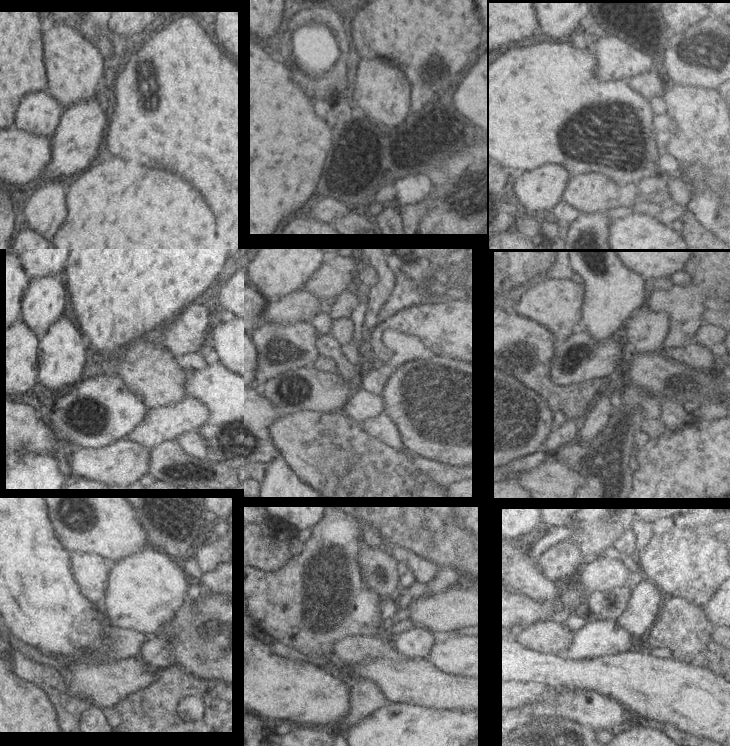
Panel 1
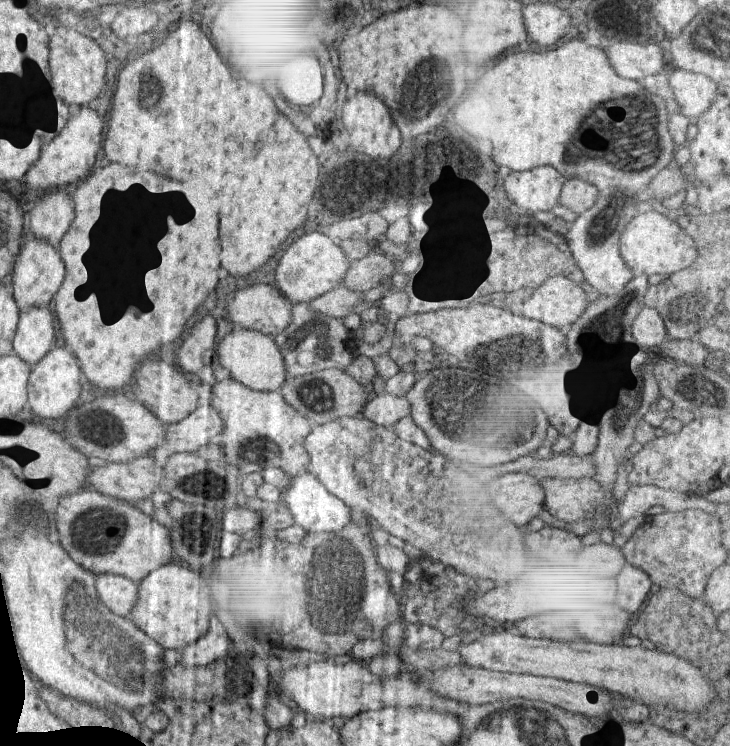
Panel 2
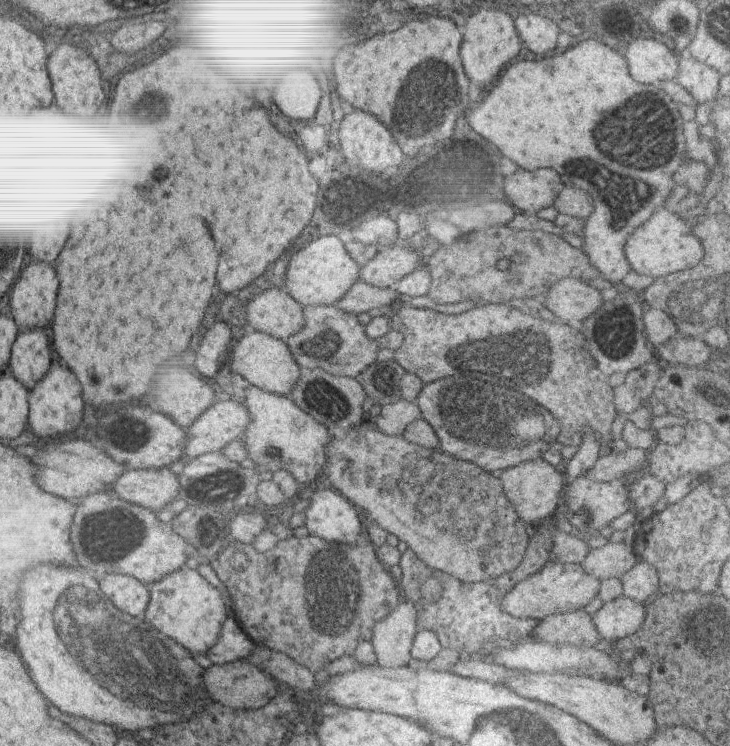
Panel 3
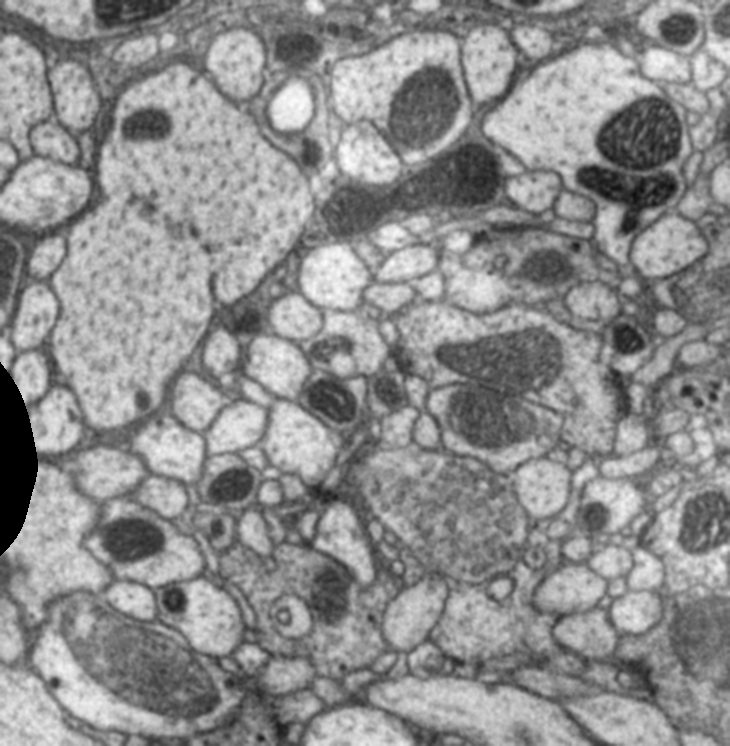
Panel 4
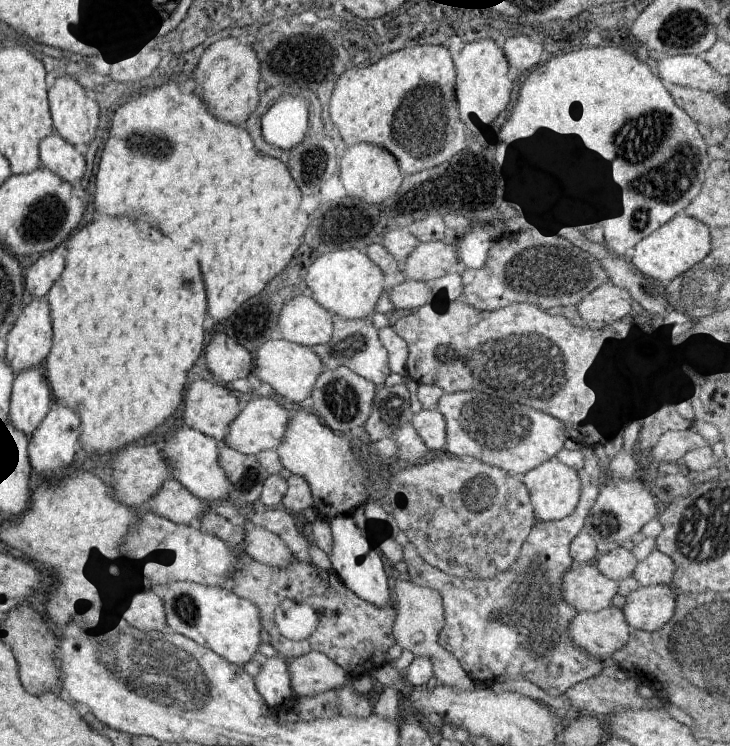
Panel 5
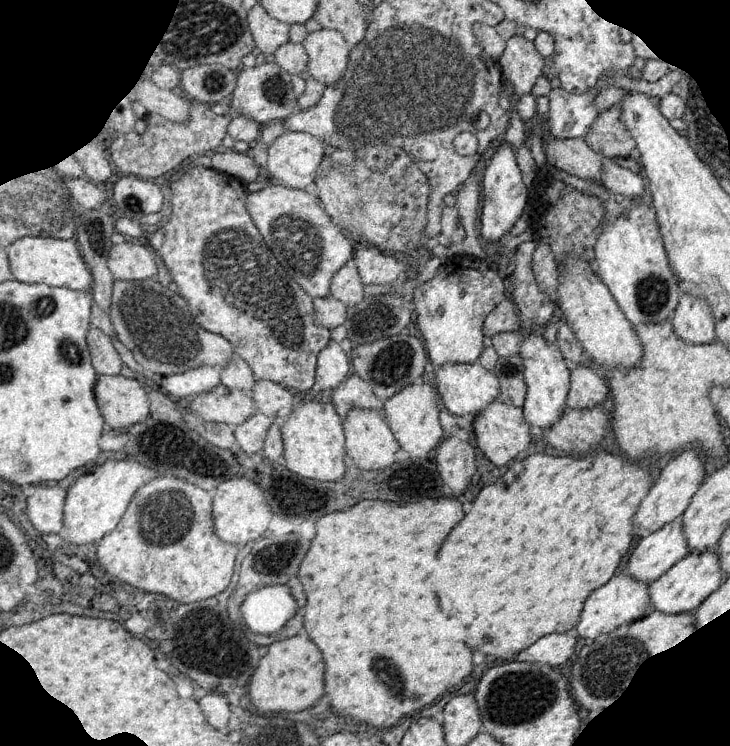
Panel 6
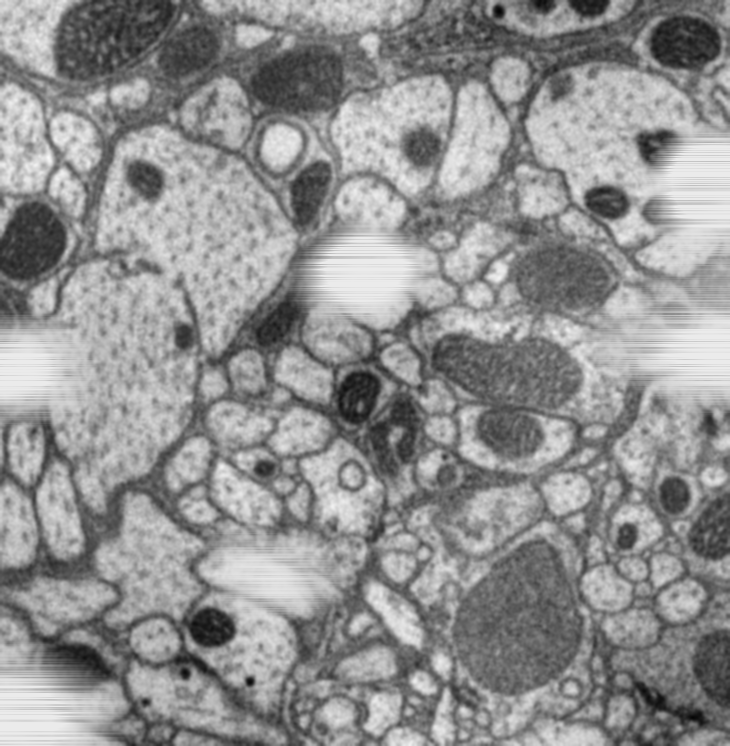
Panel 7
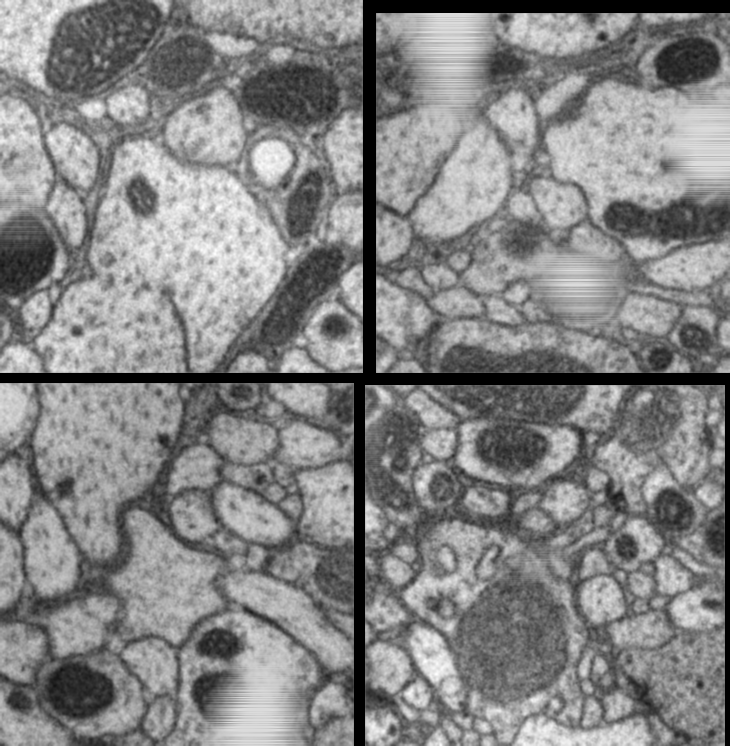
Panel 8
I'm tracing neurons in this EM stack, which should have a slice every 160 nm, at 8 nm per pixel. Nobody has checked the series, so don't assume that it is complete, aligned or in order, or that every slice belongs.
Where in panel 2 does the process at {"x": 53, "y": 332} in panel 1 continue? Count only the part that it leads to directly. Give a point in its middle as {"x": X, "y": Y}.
{"x": 54, "y": 383}

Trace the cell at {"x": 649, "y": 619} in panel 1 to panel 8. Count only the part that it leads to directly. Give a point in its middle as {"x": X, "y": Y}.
{"x": 671, "y": 579}

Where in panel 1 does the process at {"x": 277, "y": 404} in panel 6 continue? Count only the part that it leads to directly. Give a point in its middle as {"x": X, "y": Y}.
{"x": 302, "y": 306}

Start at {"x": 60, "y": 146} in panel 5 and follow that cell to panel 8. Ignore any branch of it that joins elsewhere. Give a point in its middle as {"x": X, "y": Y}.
{"x": 64, "y": 208}

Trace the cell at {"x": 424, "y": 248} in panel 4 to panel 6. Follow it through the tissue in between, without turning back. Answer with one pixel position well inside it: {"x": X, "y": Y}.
{"x": 223, "y": 404}

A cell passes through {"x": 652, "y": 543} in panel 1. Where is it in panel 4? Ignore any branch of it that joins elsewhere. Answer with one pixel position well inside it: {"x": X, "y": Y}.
{"x": 694, "y": 538}

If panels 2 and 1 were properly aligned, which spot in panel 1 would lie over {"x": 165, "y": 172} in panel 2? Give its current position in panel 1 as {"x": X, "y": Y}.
{"x": 160, "y": 184}

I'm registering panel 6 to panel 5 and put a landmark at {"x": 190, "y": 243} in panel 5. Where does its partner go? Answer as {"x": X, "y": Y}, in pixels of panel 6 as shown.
{"x": 412, "y": 586}

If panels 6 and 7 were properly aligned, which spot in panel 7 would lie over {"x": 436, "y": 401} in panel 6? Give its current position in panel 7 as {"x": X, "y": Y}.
{"x": 293, "y": 399}

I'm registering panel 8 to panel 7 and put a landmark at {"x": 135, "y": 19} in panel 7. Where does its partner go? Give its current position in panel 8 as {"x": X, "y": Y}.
{"x": 132, "y": 19}

